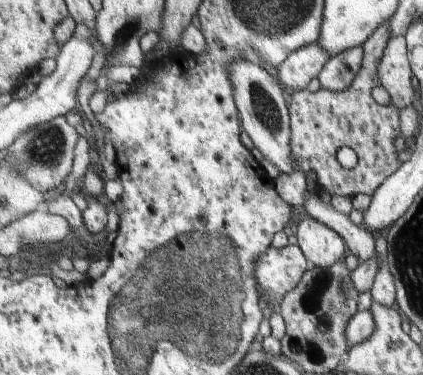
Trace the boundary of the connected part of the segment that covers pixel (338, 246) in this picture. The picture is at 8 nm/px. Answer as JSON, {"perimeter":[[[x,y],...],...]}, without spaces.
{"perimeter":[[[312,216],[299,223],[297,234],[312,267],[332,268],[350,253],[346,239],[337,230]]]}

